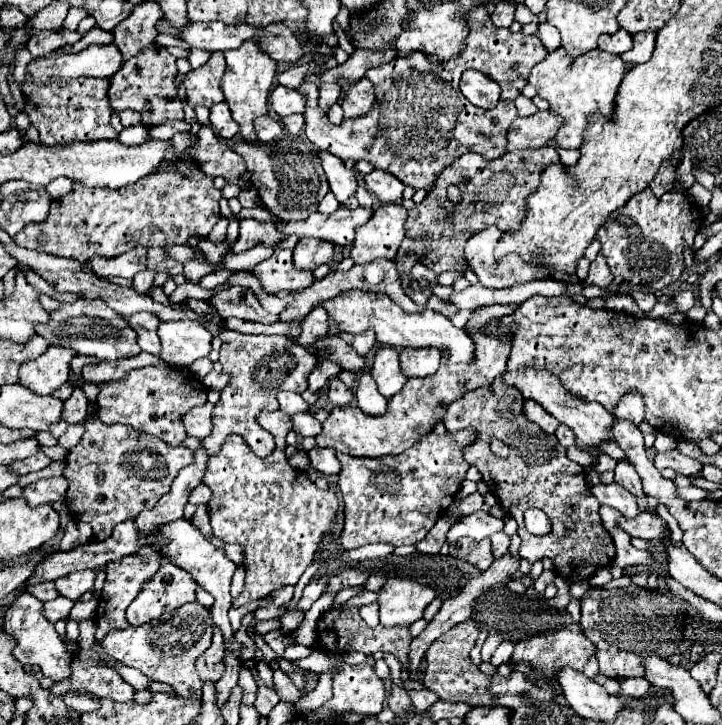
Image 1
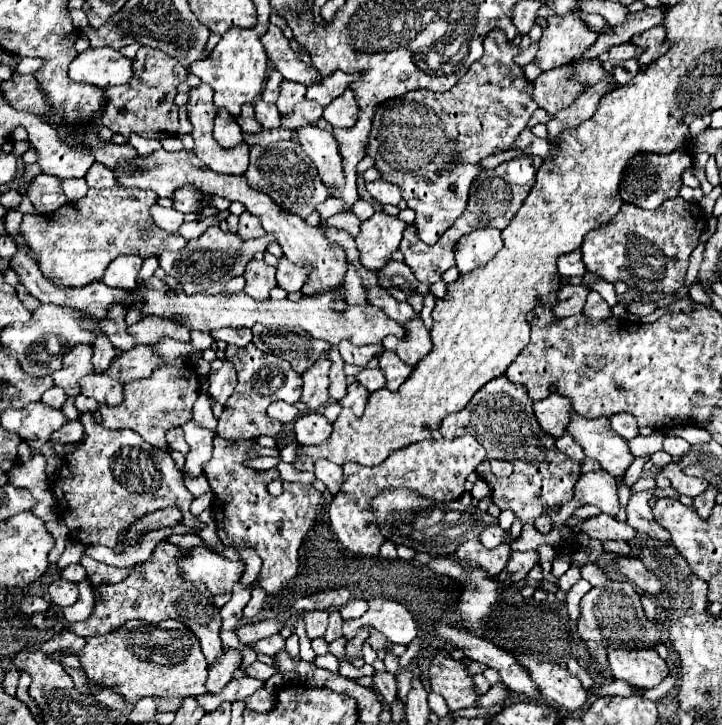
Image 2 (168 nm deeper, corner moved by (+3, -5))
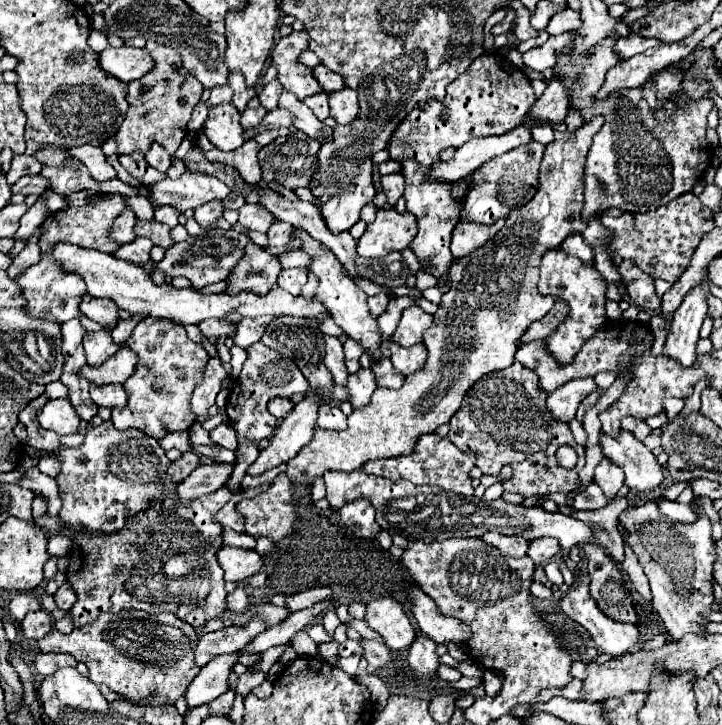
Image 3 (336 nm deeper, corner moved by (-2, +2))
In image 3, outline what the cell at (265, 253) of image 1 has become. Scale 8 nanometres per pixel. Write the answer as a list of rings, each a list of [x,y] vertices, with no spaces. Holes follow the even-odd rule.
[[[301,250],[283,254],[283,256],[279,256],[279,260],[281,260],[283,268],[291,268],[291,266],[303,266],[303,268],[307,268],[311,264],[311,256],[305,256],[305,252],[301,252]]]

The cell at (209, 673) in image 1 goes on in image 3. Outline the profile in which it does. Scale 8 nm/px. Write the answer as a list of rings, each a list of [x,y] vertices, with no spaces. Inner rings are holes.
[[[183,452],[183,456],[175,462],[171,462],[167,478],[165,478],[165,496],[159,500],[151,500],[149,508],[145,512],[139,512],[137,516],[131,516],[127,520],[127,526],[115,534],[101,534],[101,532],[87,532],[81,526],[69,526],[59,522],[57,518],[49,516],[49,512],[37,520],[33,520],[39,528],[43,528],[49,534],[65,534],[65,530],[71,530],[75,538],[71,538],[71,550],[69,550],[69,566],[67,566],[67,582],[77,592],[77,602],[69,610],[73,614],[73,626],[85,626],[101,612],[121,612],[127,608],[143,610],[147,614],[157,612],[173,612],[181,620],[189,622],[193,628],[203,626],[205,620],[217,618],[225,610],[225,580],[221,566],[217,562],[217,552],[223,546],[223,526],[215,520],[215,512],[227,504],[231,498],[231,490],[227,486],[195,498],[195,500],[177,500],[175,488],[179,482],[183,482],[197,466],[199,456],[195,452]]]

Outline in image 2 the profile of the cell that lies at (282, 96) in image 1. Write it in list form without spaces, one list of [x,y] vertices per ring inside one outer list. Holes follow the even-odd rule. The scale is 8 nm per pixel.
[[[256,101],[254,105],[256,109],[256,119],[260,119],[264,129],[276,129],[282,123],[282,115],[278,111],[278,107],[274,103],[266,103],[266,101]]]

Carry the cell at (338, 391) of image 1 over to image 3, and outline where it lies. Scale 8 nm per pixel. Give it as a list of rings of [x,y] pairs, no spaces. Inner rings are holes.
[[[325,336],[325,366],[329,368],[329,372],[333,374],[335,384],[345,386],[347,384],[347,370],[345,370],[345,362],[343,362],[343,344],[339,338],[333,336]]]

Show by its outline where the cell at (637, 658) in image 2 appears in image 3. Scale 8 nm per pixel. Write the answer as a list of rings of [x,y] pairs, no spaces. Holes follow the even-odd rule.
[[[579,584],[571,588],[561,598],[561,610],[575,622],[579,622],[595,640],[595,644],[613,658],[619,658],[627,652],[631,652],[639,642],[637,626],[615,622],[609,616],[605,616],[597,602],[593,600],[589,586]]]

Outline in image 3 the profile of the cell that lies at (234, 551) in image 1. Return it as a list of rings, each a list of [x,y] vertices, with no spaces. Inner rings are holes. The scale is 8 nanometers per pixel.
[[[103,422],[101,426],[89,424],[83,444],[79,448],[59,450],[57,460],[61,462],[61,470],[55,476],[55,480],[59,484],[61,500],[63,500],[59,518],[67,524],[81,524],[89,532],[107,532],[107,534],[125,528],[129,516],[143,512],[145,508],[149,508],[149,500],[163,496],[163,488],[165,488],[163,480],[171,464],[171,460],[165,456],[165,450],[159,446],[157,440],[137,430],[129,430],[129,432],[115,430],[111,422]]]

